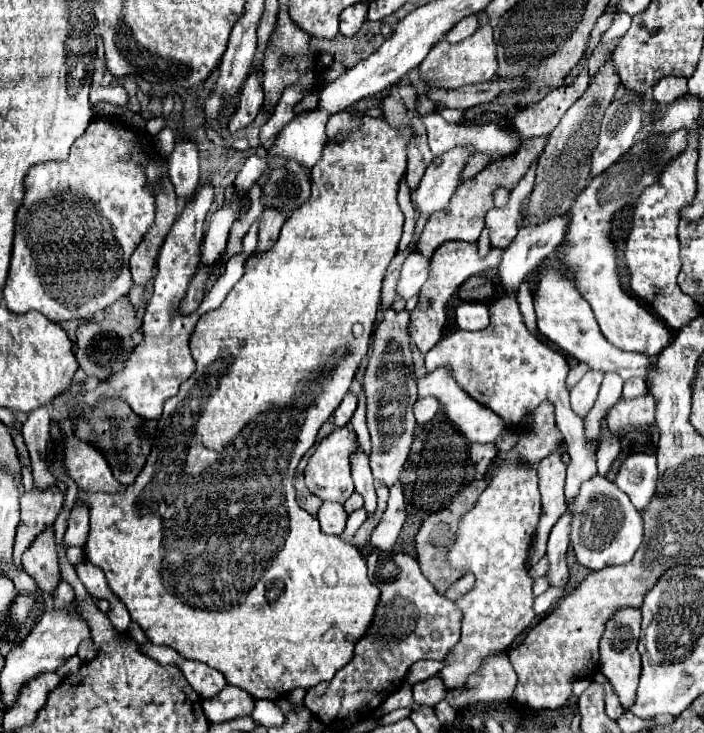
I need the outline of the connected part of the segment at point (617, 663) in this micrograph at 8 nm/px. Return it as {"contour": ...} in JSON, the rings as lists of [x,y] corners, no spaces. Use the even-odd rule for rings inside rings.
{"contour":[[[626,606],[626,608],[618,608],[612,614],[612,618],[606,622],[600,640],[600,672],[610,680],[624,710],[630,706],[630,702],[634,702],[634,690],[640,678],[640,654],[636,650],[638,638],[640,638],[640,610]]]}

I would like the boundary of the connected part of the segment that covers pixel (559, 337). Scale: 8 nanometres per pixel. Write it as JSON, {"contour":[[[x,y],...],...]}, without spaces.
{"contour":[[[540,268],[538,274],[538,284],[534,292],[534,308],[538,316],[538,330],[554,342],[562,352],[568,352],[576,360],[586,362],[592,370],[602,370],[602,372],[616,372],[624,380],[640,376],[646,376],[646,370],[650,366],[650,358],[644,354],[632,354],[632,352],[622,352],[614,348],[606,338],[602,338],[598,330],[598,322],[592,314],[590,304],[582,298],[582,294],[574,288],[574,284],[558,270],[558,268]]]}

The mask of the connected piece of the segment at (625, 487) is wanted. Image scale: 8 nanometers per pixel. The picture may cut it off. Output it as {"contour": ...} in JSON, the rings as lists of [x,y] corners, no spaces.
{"contour":[[[632,454],[628,456],[616,476],[616,486],[628,494],[630,502],[638,512],[644,512],[656,496],[658,464],[654,454]]]}

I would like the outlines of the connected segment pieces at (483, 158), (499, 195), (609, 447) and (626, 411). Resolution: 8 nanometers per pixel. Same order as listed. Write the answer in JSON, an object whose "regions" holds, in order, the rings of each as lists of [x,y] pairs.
{"regions":[[[[474,154],[474,156],[470,156],[470,158],[466,160],[466,164],[464,164],[464,170],[462,170],[462,174],[460,174],[460,180],[468,180],[468,178],[472,178],[474,174],[478,174],[480,170],[484,170],[490,156],[498,158],[496,154]]],[[[498,186],[498,188],[492,192],[492,200],[494,200],[494,206],[496,206],[496,208],[504,208],[504,206],[508,204],[508,198],[510,198],[510,190],[508,190],[508,188]]],[[[602,440],[602,446],[598,450],[598,474],[606,476],[612,462],[620,454],[620,442],[618,440]]],[[[650,394],[634,400],[620,400],[608,412],[608,428],[616,430],[620,426],[650,426],[654,424],[654,398]]]]}

